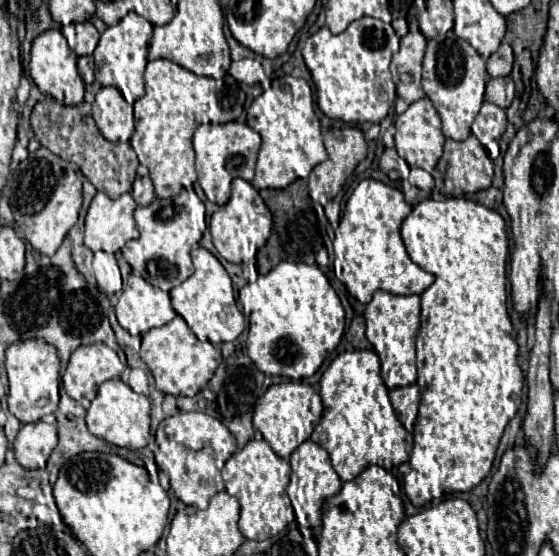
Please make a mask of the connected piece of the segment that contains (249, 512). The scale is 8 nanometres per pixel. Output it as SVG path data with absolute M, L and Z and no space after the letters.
M249 440L243 450L235 452L225 462L221 474L225 480L225 490L231 496L237 496L241 504L239 530L247 540L267 540L295 520L294 510L285 492L291 478L291 466L287 460L279 458L265 440Z

